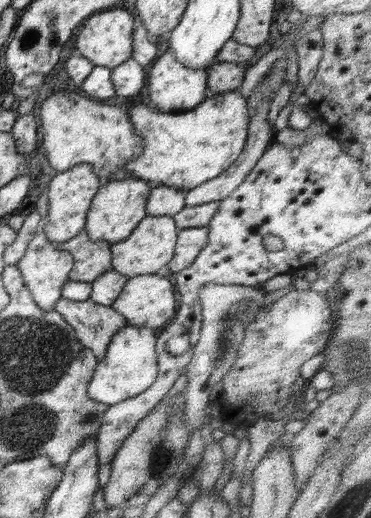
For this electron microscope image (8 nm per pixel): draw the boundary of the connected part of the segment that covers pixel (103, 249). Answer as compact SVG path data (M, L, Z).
M83 229L75 238L56 244L74 258L68 280L92 283L98 276L112 269L112 252L106 240L93 240Z

